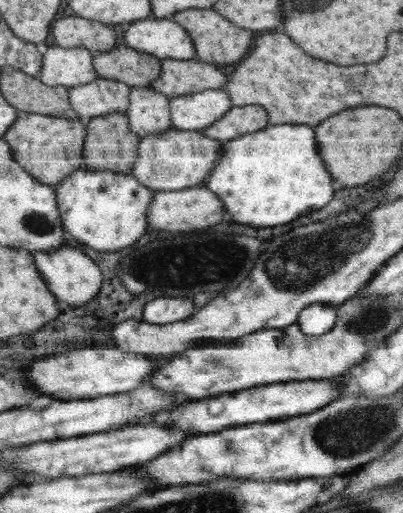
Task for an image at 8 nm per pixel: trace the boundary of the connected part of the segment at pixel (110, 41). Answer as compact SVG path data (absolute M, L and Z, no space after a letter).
M62 16L54 22L51 44L64 49L85 47L92 53L114 49L119 43L116 31L110 25L80 17Z

